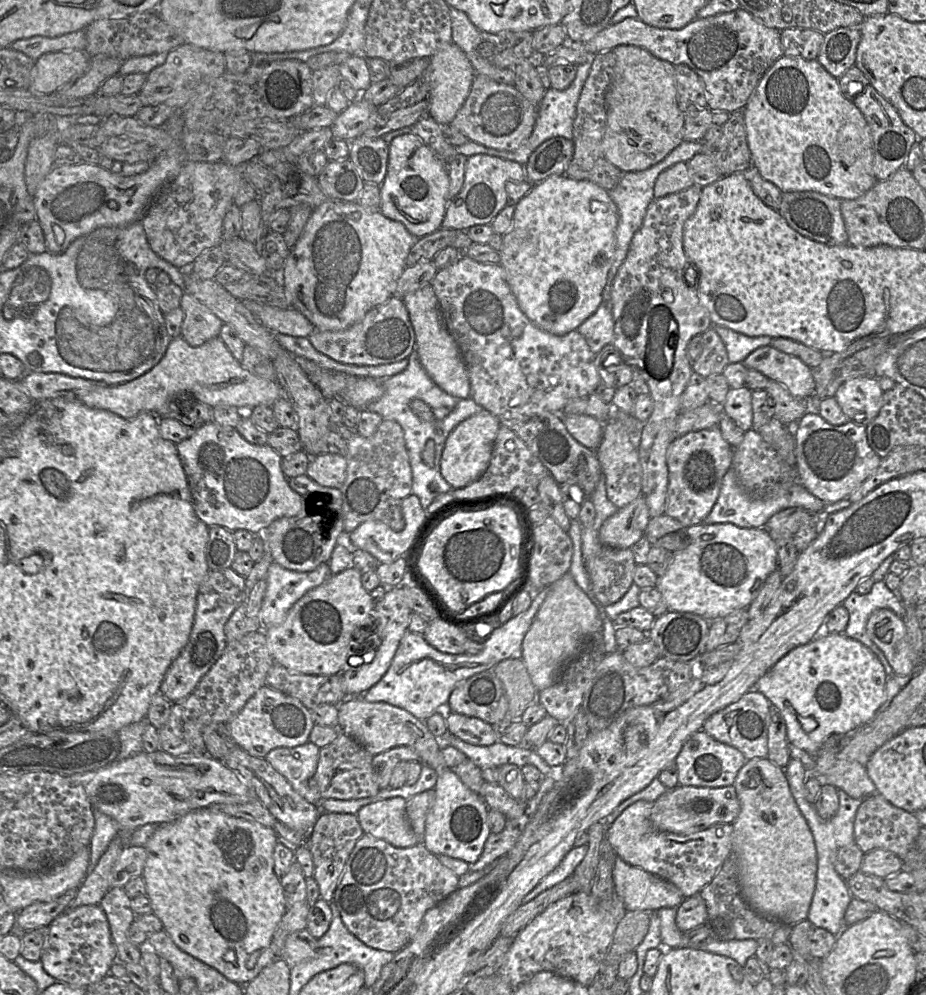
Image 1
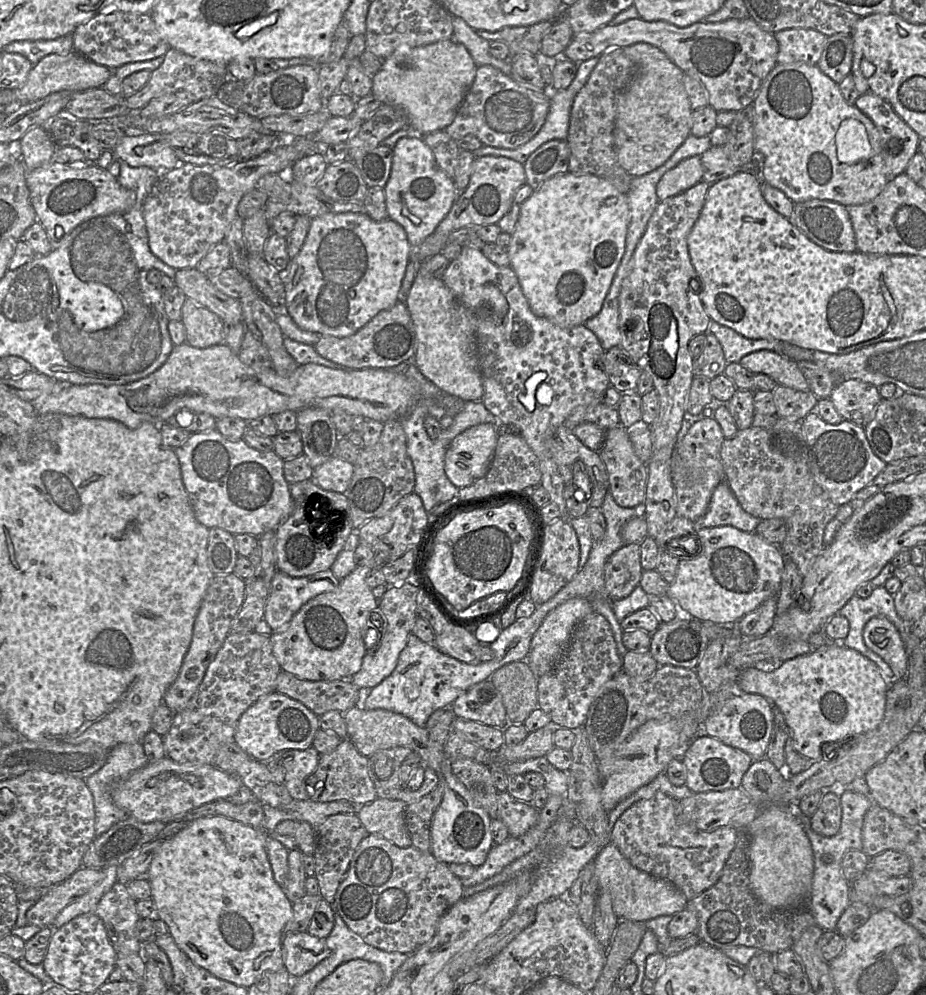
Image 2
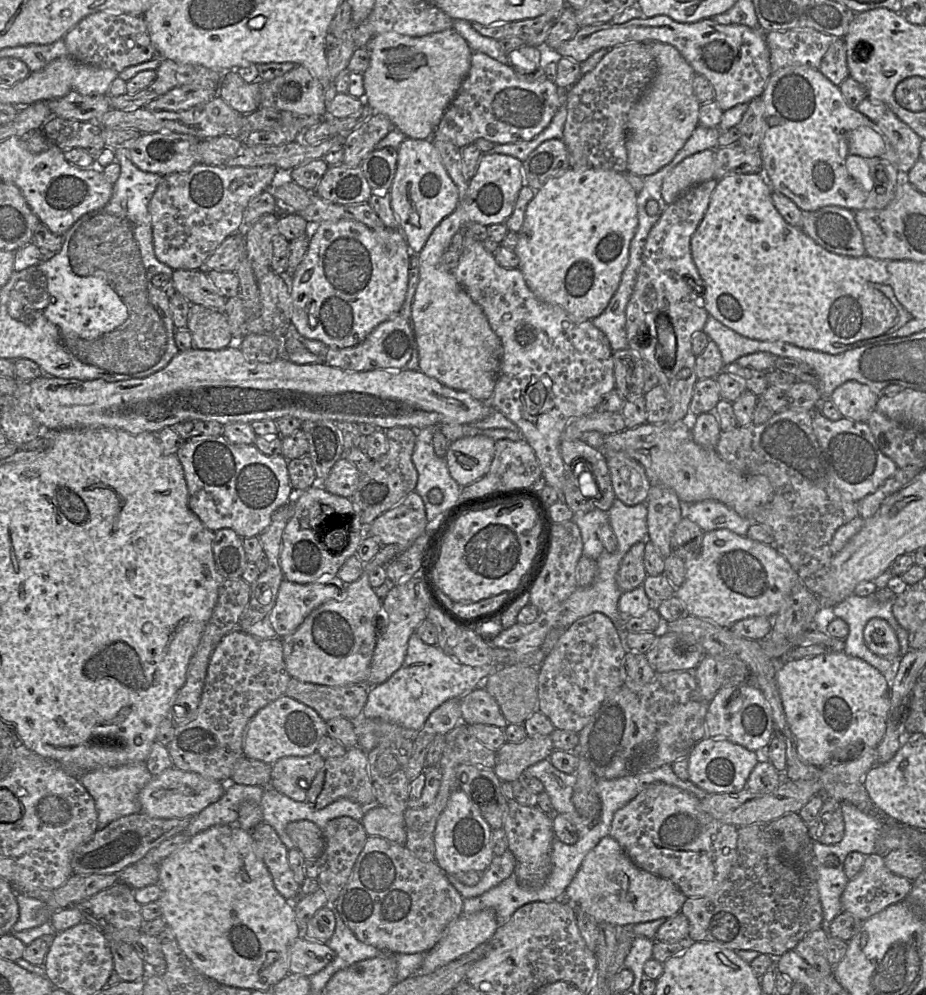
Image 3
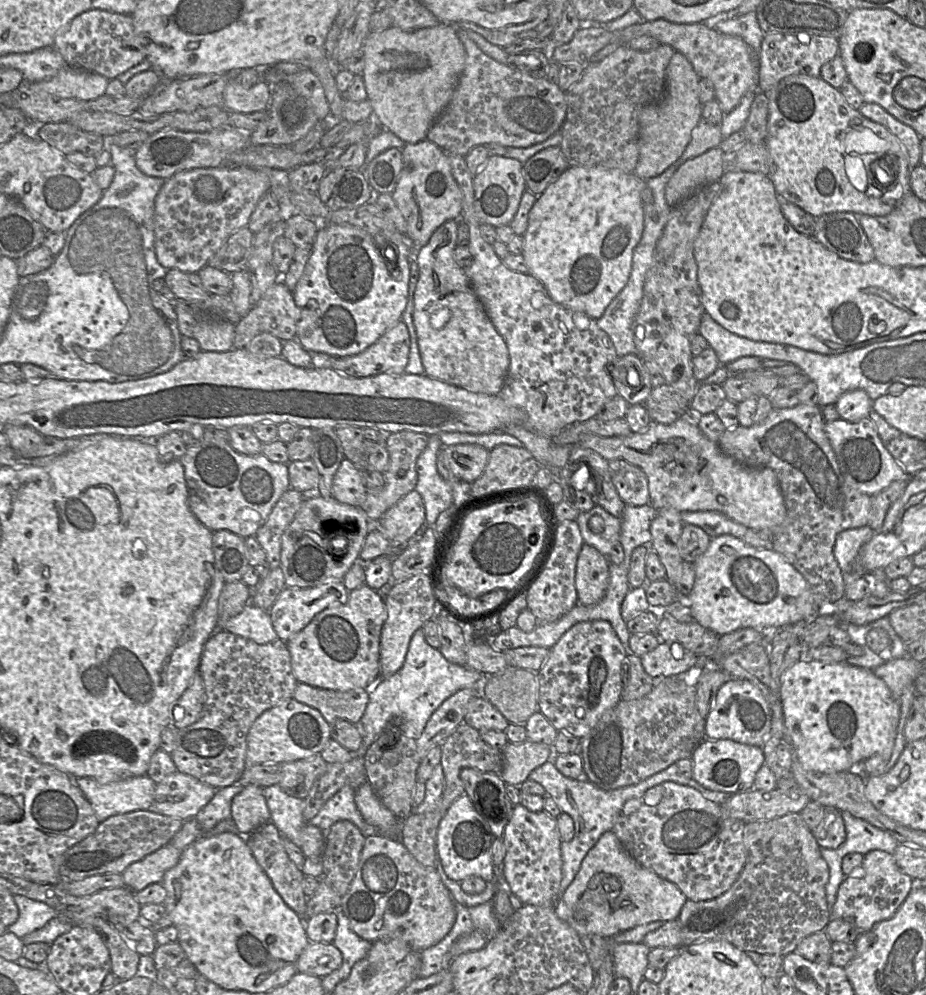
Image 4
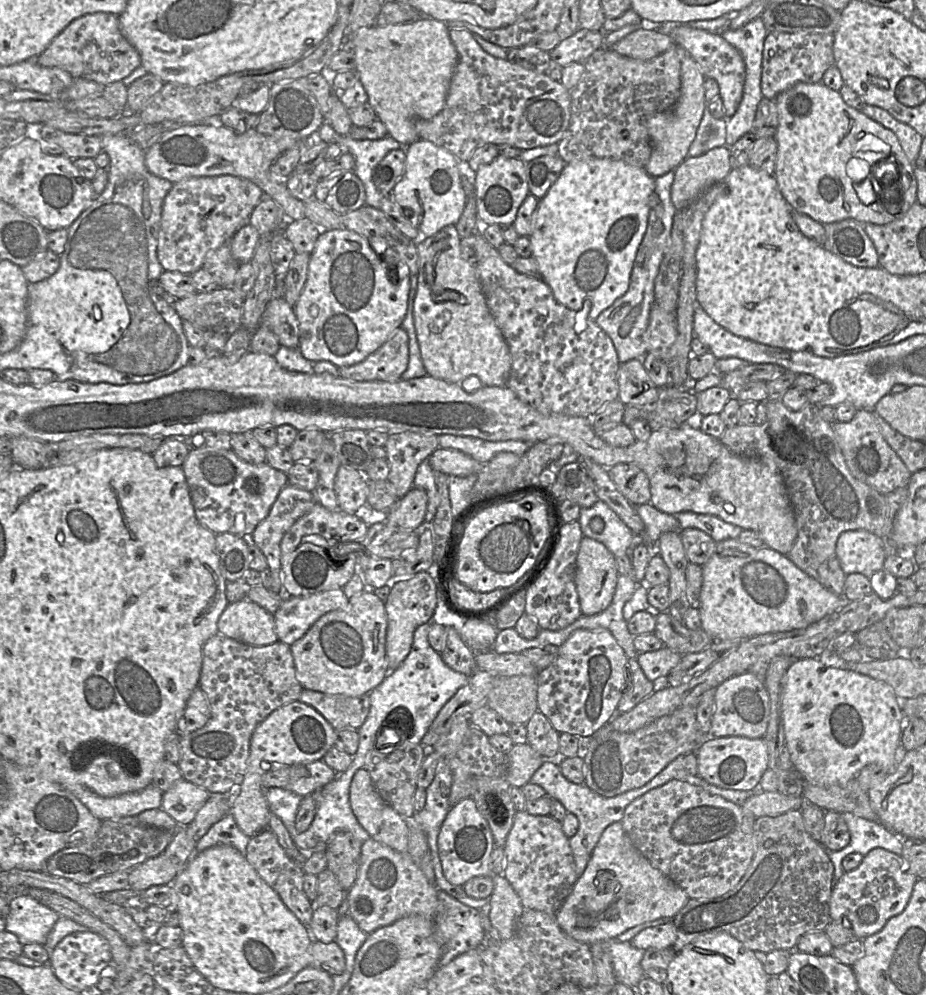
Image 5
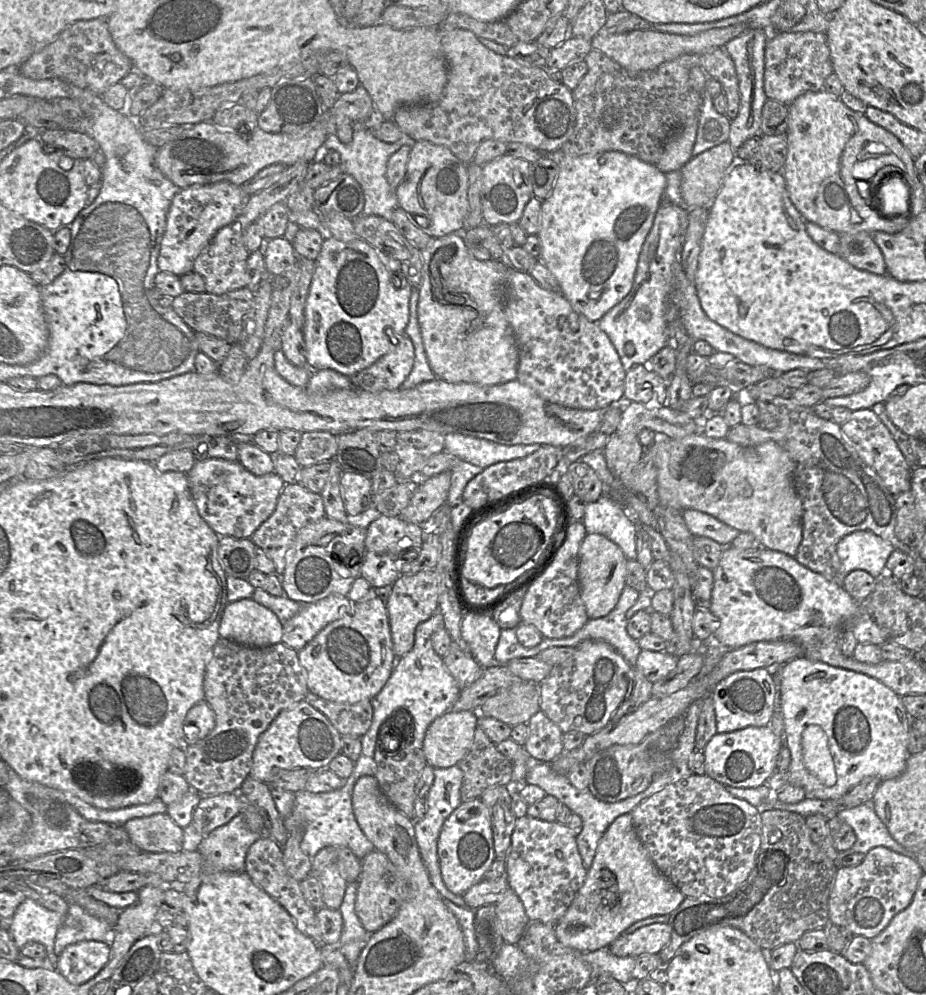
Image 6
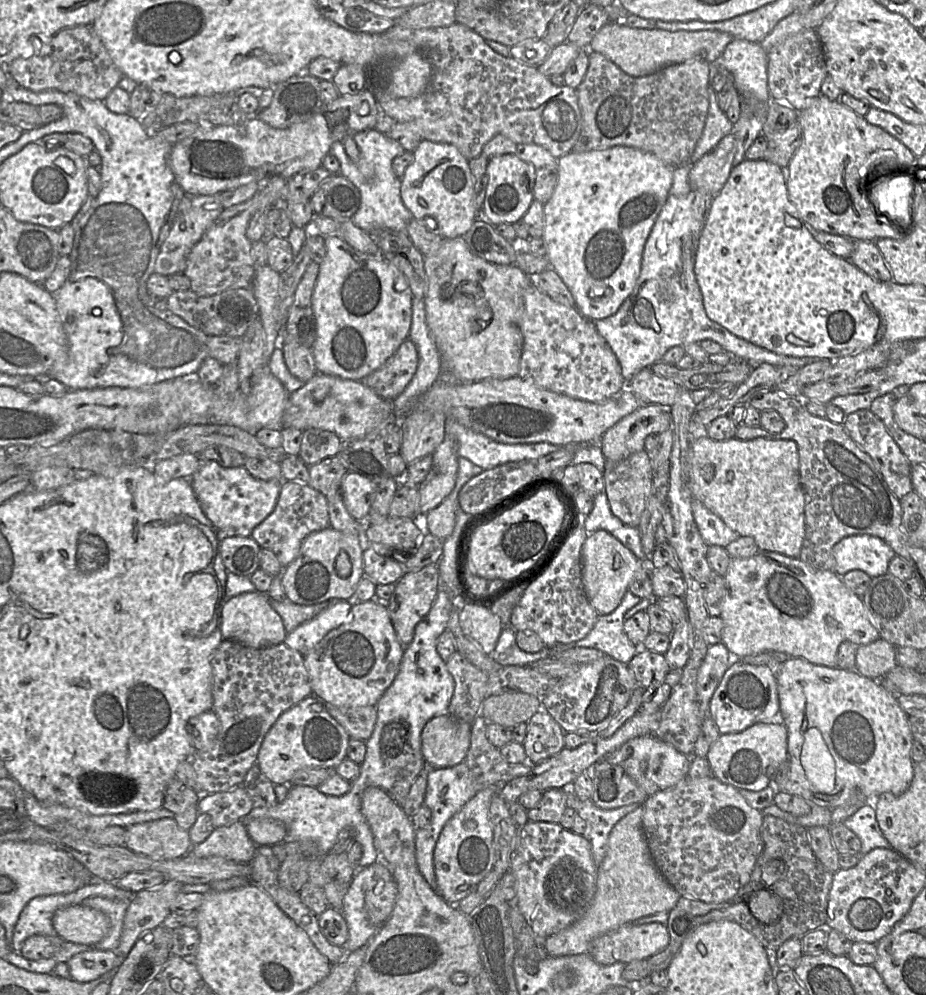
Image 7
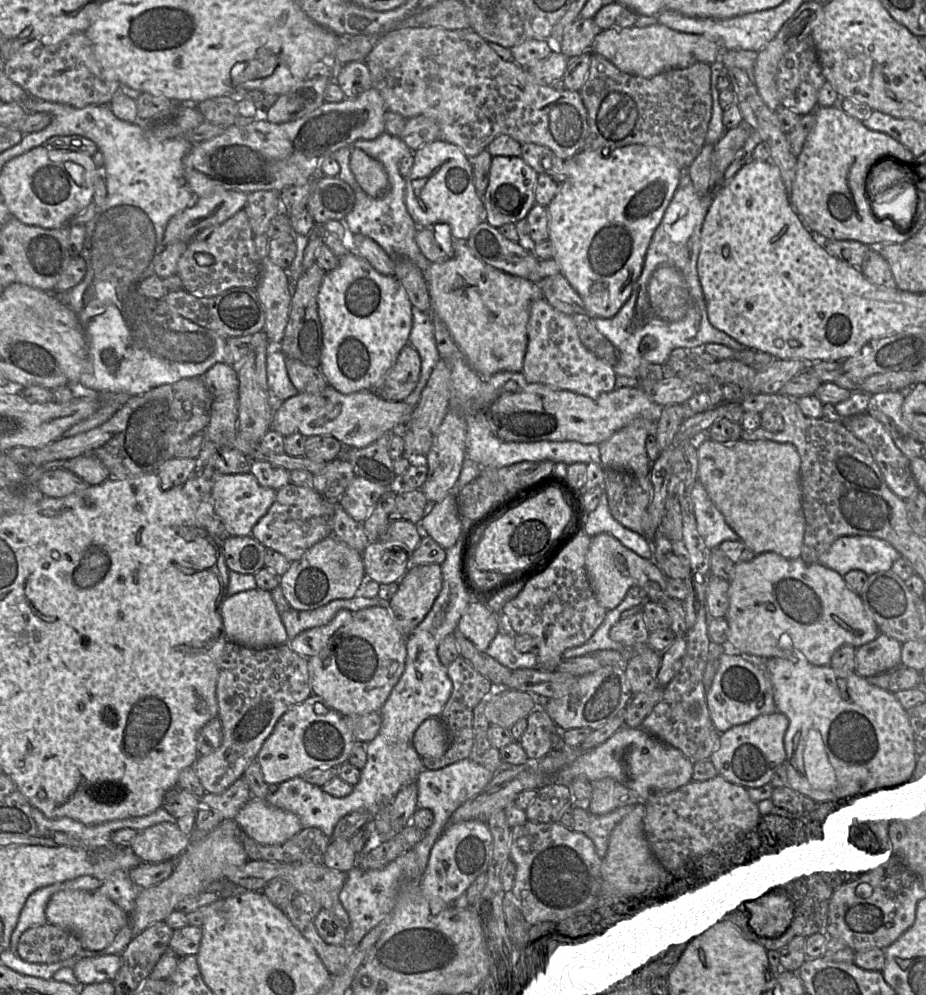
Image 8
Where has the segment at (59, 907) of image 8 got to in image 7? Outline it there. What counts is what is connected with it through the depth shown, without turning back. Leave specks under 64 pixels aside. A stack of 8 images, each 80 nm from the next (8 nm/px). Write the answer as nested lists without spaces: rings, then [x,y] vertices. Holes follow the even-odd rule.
[[[82,904],[58,909],[52,922],[65,941],[85,945],[99,942],[110,928],[110,918],[105,913]]]

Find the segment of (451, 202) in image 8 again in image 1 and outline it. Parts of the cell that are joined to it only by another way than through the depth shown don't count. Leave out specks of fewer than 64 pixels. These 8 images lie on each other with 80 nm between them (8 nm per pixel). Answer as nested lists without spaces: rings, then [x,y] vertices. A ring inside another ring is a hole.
[[[414,133],[395,137],[389,143],[387,173],[380,184],[380,212],[402,223],[421,238],[441,228],[449,203],[447,164]]]

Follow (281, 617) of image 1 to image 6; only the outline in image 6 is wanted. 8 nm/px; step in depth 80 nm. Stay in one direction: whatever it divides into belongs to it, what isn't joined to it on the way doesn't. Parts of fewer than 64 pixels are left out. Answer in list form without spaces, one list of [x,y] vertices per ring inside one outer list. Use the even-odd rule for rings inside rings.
[[[339,594],[302,604],[299,612],[283,624],[282,643],[300,651],[329,623],[348,615],[353,615],[353,603]]]

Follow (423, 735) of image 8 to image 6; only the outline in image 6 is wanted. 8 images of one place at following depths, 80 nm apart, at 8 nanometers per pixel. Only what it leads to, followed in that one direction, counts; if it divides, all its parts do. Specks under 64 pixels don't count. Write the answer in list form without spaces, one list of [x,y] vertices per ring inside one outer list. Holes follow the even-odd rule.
[[[448,710],[428,727],[422,750],[433,768],[457,765],[469,752],[480,714],[475,711]]]

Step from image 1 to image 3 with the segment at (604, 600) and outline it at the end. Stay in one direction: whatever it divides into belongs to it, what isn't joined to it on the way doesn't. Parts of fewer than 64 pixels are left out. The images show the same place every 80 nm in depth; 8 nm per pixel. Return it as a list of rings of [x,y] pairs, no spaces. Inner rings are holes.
[[[644,542],[635,543],[622,558],[615,577],[621,592],[628,592],[641,586],[646,579],[644,550]]]

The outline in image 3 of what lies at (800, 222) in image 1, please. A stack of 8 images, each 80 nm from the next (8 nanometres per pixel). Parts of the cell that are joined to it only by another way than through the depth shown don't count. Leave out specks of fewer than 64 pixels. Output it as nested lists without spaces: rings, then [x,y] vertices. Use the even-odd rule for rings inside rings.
[[[825,206],[816,211],[803,212],[802,230],[832,253],[850,257],[866,255],[862,233],[854,212],[849,209]]]

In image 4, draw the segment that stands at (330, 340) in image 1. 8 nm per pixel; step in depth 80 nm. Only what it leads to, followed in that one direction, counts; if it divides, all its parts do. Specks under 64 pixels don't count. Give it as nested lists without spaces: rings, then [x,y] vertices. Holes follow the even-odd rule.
[[[400,320],[363,352],[345,357],[331,356],[331,367],[341,374],[354,378],[364,378],[385,374],[404,373],[409,361],[410,335],[406,324]]]

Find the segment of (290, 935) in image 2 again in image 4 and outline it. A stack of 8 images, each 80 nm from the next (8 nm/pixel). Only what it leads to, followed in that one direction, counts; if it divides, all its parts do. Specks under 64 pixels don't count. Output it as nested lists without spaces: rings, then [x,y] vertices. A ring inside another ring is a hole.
[[[310,942],[297,960],[297,972],[322,978],[338,969],[342,954],[333,943]]]

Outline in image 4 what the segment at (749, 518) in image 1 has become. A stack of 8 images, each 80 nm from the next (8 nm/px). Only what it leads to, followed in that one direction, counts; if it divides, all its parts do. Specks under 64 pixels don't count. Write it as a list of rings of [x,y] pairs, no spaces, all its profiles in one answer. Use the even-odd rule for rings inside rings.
[[[685,511],[681,513],[681,520],[683,524],[700,527],[711,538],[726,534],[742,540],[748,530],[744,525],[716,511]]]

